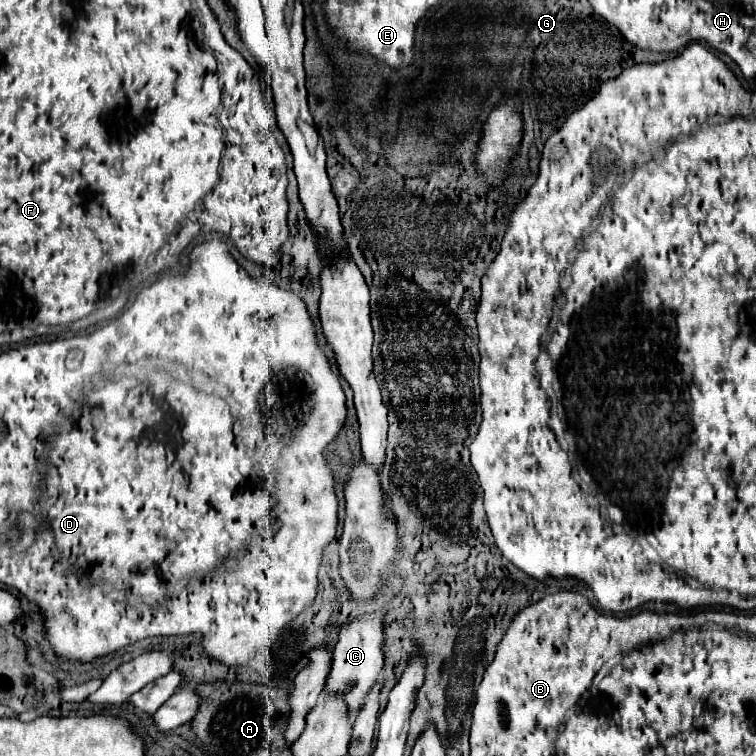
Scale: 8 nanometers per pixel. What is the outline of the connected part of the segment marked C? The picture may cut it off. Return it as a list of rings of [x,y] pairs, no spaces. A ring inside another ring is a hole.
[[[365,613],[355,617],[351,623],[347,623],[341,633],[339,639],[333,647],[333,659],[331,659],[331,669],[327,675],[327,683],[325,689],[327,693],[343,693],[345,687],[351,687],[345,693],[345,701],[347,701],[347,713],[349,719],[355,719],[355,713],[361,709],[363,705],[363,697],[365,693],[375,685],[375,681],[381,675],[383,669],[383,615],[381,613]]]

